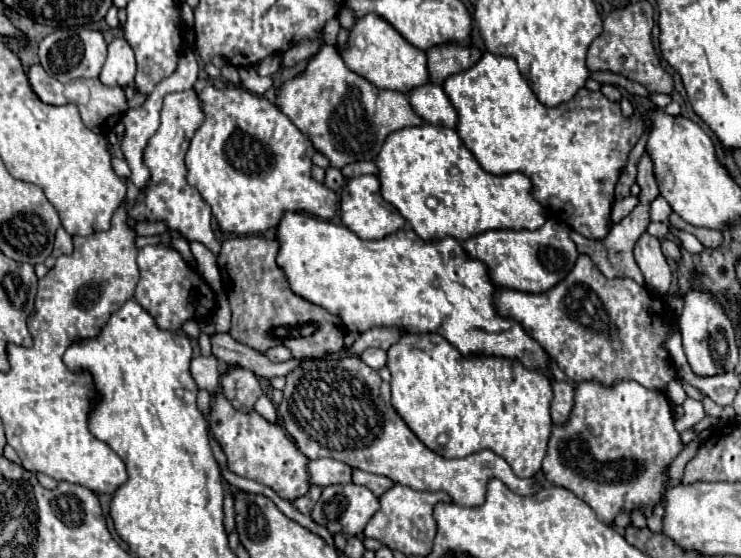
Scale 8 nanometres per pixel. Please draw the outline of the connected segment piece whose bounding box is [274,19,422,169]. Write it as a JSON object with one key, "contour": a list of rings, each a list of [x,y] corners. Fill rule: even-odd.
{"contour":[[[336,19],[328,21],[324,27],[324,45],[322,49],[308,61],[308,67],[292,77],[290,81],[286,81],[276,97],[276,107],[298,127],[298,131],[302,135],[306,135],[312,145],[314,151],[322,153],[324,157],[328,157],[330,165],[336,169],[342,169],[348,163],[354,161],[374,161],[374,157],[378,155],[378,149],[382,147],[382,141],[402,129],[402,127],[410,127],[410,125],[422,125],[422,119],[412,111],[408,97],[400,91],[388,91],[388,89],[378,89],[372,83],[368,83],[364,77],[356,75],[354,71],[350,71],[340,53],[336,51],[336,35],[340,31],[340,25]]]}

